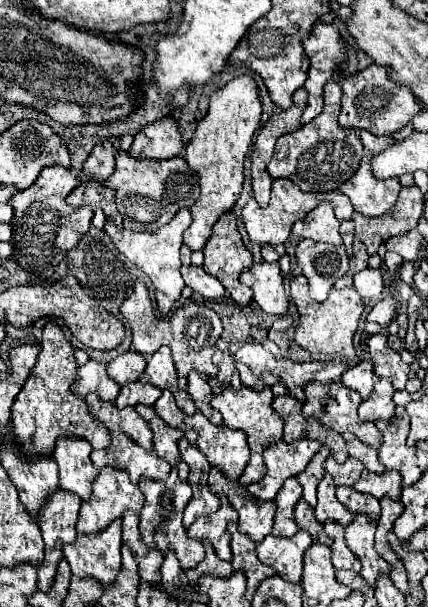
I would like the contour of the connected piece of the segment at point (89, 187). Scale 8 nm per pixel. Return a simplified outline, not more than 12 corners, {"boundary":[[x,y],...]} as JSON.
{"boundary":[[91,179],[71,191],[67,203],[101,207],[109,219],[117,215],[113,191]]}

